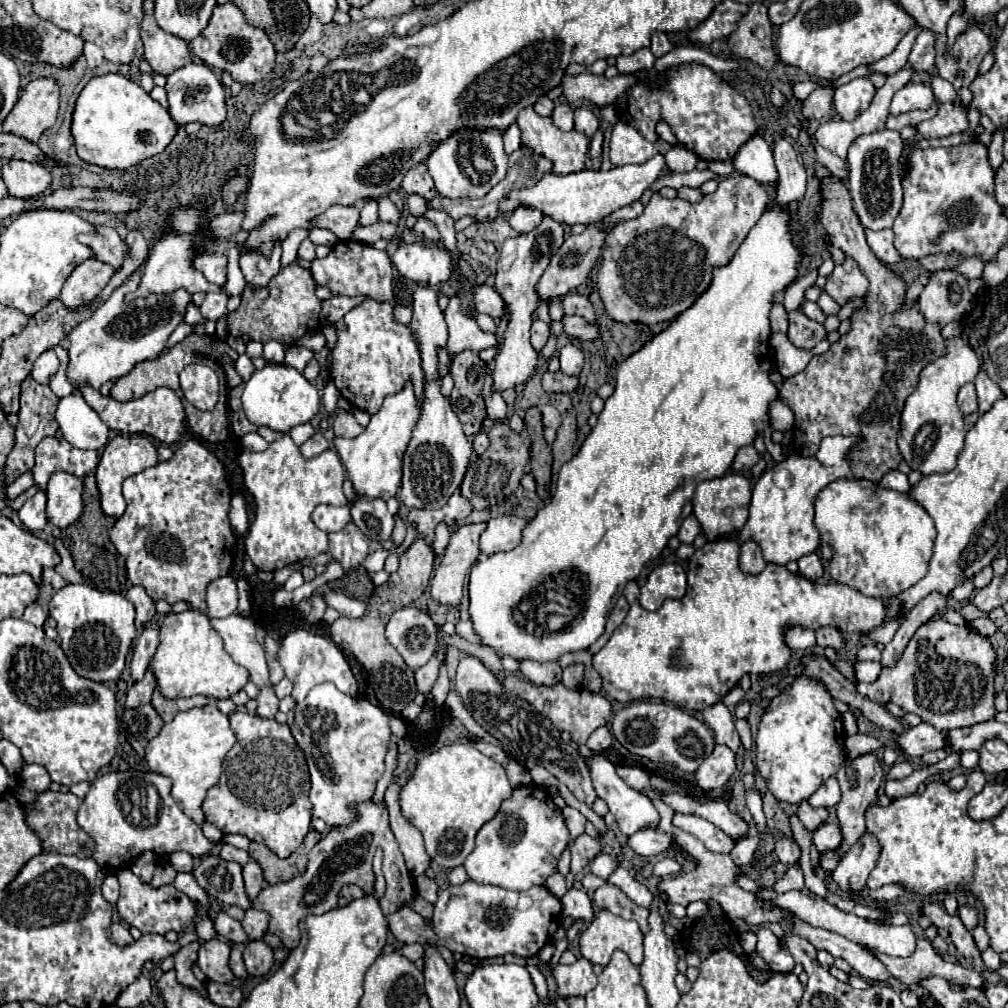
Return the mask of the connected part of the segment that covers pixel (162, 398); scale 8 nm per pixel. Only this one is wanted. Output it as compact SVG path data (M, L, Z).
M83 386L81 394L83 394L85 402L89 402L89 406L101 416L101 420L111 430L117 430L117 432L123 432L123 434L127 432L127 434L153 436L163 444L175 444L185 434L185 410L183 410L183 404L181 404L179 396L171 388L157 388L157 390L149 392L149 394L145 394L143 398L127 400L127 402L117 402L111 396L103 398L91 386Z

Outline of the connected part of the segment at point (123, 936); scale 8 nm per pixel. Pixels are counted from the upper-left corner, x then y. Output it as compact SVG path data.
M119 922L111 926L111 940L113 940L117 946L129 946L129 944L135 942L133 936L129 934L129 930L123 928Z

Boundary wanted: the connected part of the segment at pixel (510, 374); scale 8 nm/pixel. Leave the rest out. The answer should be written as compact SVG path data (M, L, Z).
M543 216L541 224L533 228L527 234L509 238L501 250L501 256L497 260L497 276L495 276L495 288L507 302L509 312L509 326L505 332L505 340L499 348L499 354L495 356L495 370L493 370L493 388L503 392L507 388L515 388L517 384L523 384L535 370L537 364L537 352L533 350L529 342L529 328L531 328L531 314L539 304L535 284L541 278L543 270L547 268L551 256L557 252L557 248L563 244L563 224L553 220L551 216Z

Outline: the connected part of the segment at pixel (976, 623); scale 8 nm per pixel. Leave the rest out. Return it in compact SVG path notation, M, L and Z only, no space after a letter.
M981 616L981 618L971 620L971 628L977 630L981 636L991 636L997 630L997 626L987 616Z

